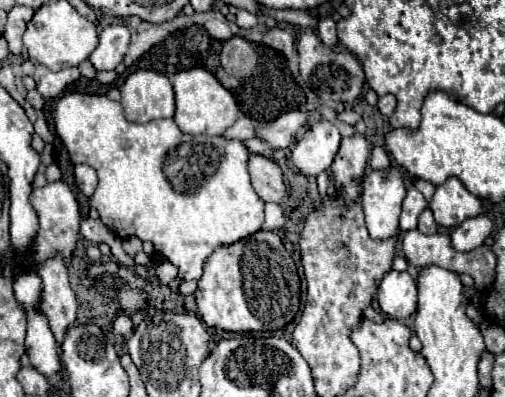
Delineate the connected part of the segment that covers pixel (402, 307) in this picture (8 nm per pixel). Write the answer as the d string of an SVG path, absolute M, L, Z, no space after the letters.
M388 271L378 285L376 299L382 313L392 319L404 321L416 311L418 305L416 281L410 277L408 271Z

